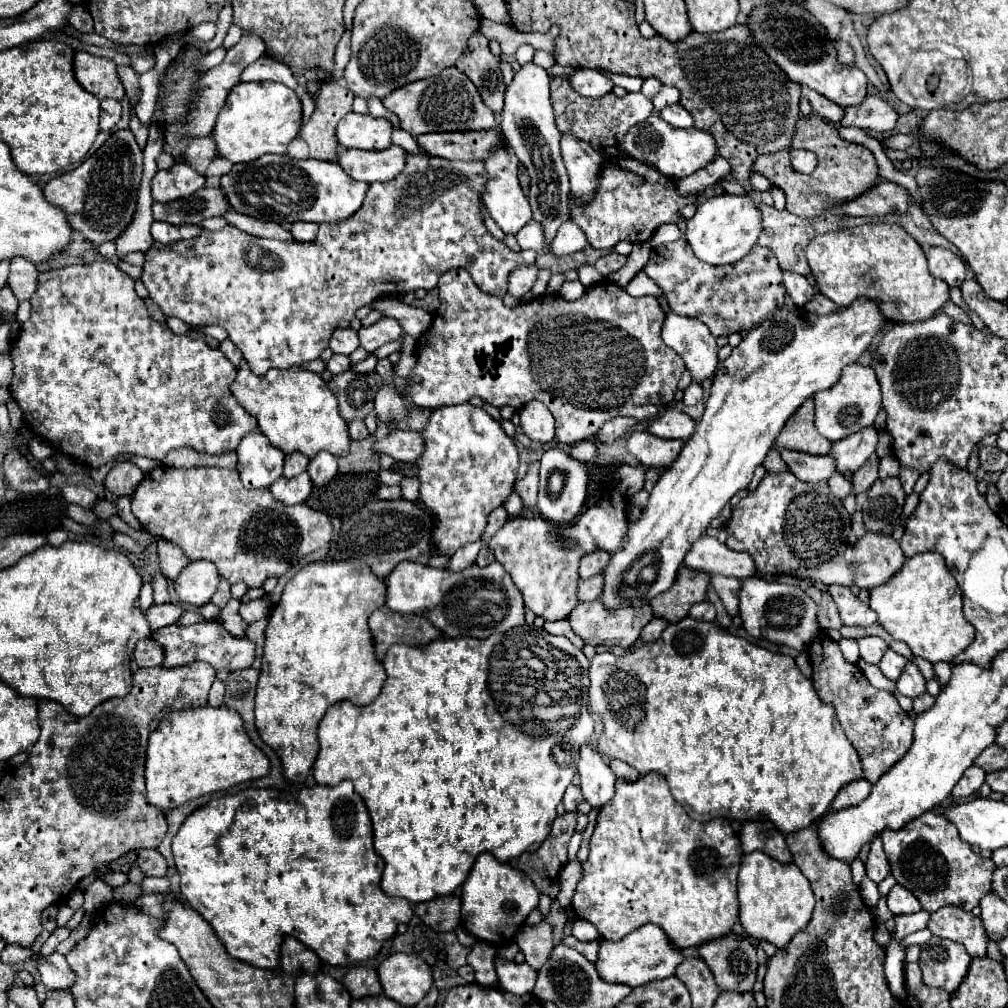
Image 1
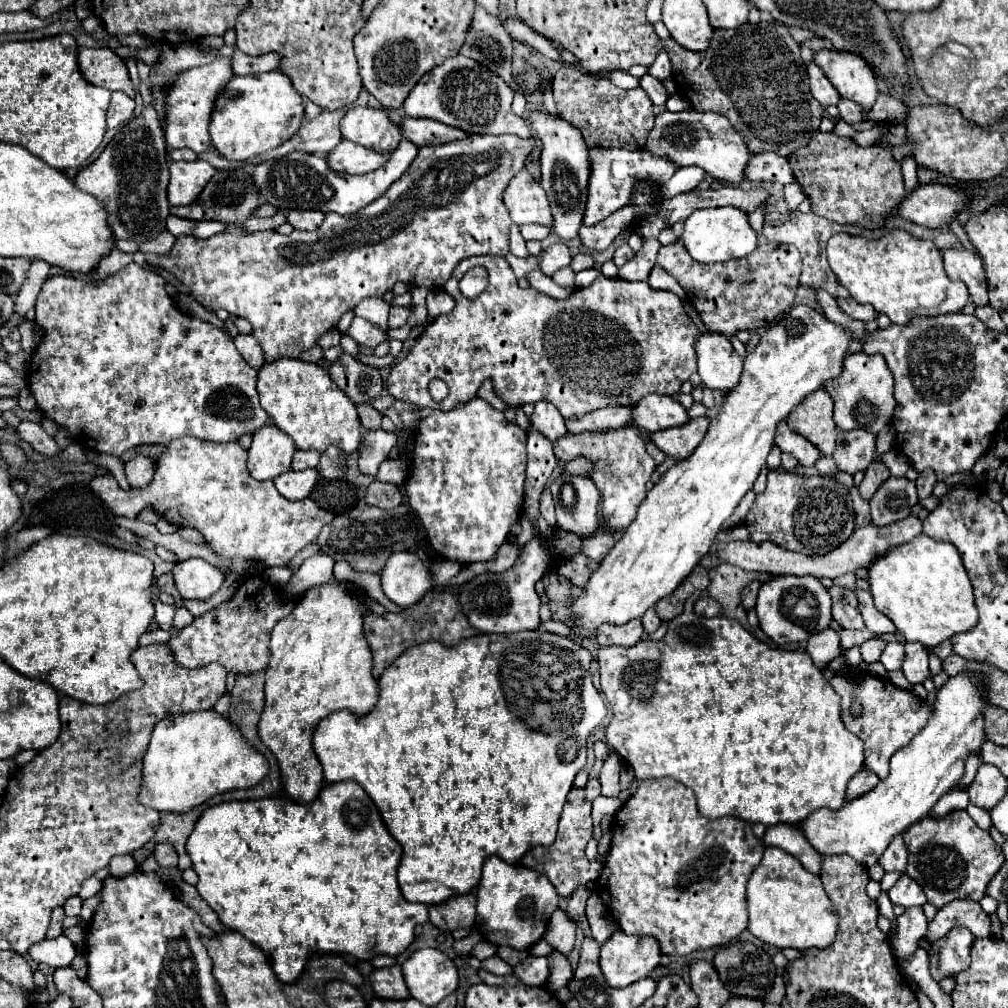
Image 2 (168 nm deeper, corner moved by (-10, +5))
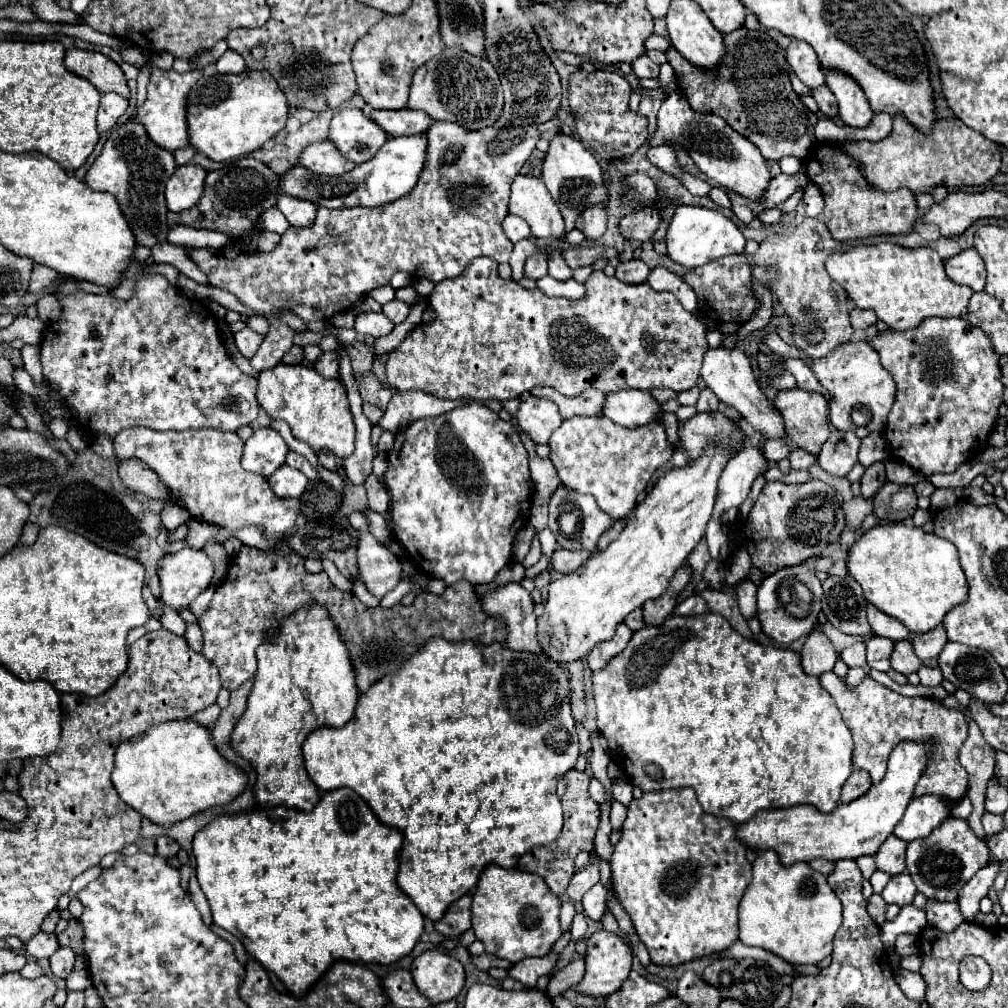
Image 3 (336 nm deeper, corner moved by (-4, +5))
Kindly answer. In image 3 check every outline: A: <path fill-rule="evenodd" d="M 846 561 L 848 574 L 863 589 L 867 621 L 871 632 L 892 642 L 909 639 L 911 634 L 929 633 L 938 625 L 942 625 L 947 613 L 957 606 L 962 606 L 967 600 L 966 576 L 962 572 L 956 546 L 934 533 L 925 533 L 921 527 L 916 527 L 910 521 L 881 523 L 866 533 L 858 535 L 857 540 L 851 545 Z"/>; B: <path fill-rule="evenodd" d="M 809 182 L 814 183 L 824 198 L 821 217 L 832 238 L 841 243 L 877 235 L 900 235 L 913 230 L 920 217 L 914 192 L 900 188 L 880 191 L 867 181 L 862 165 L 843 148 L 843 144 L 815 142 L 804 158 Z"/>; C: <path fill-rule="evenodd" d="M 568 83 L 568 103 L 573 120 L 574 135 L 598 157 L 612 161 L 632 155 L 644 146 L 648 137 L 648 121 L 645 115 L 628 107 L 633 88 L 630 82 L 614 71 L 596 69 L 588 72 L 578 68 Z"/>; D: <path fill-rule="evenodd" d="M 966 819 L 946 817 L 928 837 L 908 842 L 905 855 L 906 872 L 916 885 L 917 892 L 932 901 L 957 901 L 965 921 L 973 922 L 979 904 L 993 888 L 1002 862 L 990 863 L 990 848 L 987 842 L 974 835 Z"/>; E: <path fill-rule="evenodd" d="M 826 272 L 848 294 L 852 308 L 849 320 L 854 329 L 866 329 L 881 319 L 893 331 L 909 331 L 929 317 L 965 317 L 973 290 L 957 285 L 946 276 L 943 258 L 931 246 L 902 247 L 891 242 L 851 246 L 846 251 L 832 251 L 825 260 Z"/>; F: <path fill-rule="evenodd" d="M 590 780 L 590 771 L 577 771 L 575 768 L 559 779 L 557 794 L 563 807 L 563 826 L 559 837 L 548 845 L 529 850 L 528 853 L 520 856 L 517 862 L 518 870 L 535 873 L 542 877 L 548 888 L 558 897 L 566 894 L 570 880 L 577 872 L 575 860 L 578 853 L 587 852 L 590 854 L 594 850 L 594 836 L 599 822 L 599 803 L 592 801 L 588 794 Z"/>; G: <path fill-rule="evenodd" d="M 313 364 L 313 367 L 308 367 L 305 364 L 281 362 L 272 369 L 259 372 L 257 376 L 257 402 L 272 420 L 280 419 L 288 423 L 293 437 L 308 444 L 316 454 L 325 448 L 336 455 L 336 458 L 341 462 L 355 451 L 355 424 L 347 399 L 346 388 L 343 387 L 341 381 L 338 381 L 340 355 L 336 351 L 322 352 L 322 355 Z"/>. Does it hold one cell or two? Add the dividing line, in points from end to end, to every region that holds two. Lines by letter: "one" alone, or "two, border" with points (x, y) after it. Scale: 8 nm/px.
A: two, border (866, 603), (868, 601), (883, 612), (894, 616), (911, 633)
B: one
C: one
D: two, border (989, 863), (985, 864), (959, 891), (957, 900)
E: two, border (852, 306), (870, 309), (877, 319)
F: one
G: two, border (312, 368), (327, 378), (337, 380)

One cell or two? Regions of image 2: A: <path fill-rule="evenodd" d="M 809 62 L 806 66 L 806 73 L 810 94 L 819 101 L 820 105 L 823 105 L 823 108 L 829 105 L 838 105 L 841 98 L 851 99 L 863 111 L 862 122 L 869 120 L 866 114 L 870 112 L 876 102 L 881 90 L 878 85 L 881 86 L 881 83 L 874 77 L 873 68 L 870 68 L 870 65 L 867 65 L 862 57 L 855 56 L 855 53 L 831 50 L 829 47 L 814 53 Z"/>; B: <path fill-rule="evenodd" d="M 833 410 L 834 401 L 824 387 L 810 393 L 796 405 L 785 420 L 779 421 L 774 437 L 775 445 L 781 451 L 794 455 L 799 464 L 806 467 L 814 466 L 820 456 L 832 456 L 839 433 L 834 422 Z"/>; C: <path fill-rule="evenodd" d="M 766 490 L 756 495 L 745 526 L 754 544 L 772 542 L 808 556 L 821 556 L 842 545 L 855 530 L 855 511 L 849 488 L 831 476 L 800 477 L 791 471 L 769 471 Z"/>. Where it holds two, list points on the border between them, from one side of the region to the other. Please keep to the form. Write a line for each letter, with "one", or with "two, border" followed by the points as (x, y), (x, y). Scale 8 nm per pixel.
A: two, border (813, 58), (827, 78), (841, 97)
B: two, border (785, 420), (791, 428), (799, 432), (821, 455)
C: one

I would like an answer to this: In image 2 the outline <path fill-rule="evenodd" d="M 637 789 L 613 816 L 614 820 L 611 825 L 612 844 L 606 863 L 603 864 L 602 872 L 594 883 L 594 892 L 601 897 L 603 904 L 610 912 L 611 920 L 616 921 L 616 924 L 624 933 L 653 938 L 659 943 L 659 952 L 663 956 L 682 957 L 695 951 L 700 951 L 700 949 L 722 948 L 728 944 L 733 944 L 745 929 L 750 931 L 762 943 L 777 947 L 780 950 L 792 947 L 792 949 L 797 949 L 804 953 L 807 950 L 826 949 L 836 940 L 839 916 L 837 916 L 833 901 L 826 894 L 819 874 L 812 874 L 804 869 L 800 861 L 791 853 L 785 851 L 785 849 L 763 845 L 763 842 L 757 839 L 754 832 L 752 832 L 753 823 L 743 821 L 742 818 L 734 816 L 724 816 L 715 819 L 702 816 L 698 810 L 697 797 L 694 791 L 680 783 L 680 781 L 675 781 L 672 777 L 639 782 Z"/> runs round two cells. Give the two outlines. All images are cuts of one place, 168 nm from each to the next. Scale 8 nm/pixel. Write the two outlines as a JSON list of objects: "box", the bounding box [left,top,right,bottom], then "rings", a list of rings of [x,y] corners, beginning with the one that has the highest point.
[{"box":[594,777,765,957],"rings":[[[672,777],[639,782],[637,789],[613,816],[614,820],[611,825],[612,844],[606,863],[603,864],[602,872],[594,883],[594,892],[601,897],[603,904],[610,912],[611,920],[616,921],[619,928],[627,935],[648,936],[655,939],[659,943],[659,952],[663,956],[685,957],[690,955],[690,953],[700,951],[700,949],[722,948],[728,944],[733,944],[738,940],[740,934],[747,929],[749,914],[747,911],[746,886],[765,851],[763,842],[757,839],[754,832],[752,832],[753,823],[743,821],[742,818],[734,816],[715,819],[702,816],[698,810],[697,797],[694,791],[680,783],[680,781],[675,781]]]},{"box":[746,846,839,952],"rings":[[[765,846],[763,857],[758,863],[746,886],[747,911],[749,914],[747,930],[762,941],[780,950],[792,947],[802,952],[826,949],[836,940],[839,928],[839,916],[833,901],[828,898],[819,874],[804,869],[800,861],[785,849]]]}]

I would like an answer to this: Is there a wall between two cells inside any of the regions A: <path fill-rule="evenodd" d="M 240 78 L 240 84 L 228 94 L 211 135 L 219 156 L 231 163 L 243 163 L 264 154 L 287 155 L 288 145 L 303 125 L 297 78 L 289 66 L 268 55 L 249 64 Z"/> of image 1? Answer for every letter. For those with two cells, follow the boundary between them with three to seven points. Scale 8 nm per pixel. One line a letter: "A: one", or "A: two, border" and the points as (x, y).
A: two, border (240, 81), (273, 80), (297, 90)

